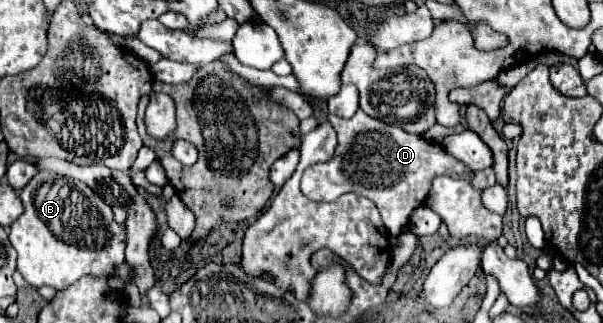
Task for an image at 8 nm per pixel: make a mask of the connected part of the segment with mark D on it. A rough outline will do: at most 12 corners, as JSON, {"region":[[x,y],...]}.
{"region":[[360,109],[302,193],[354,191],[394,237],[434,177],[472,181],[440,145]]}

